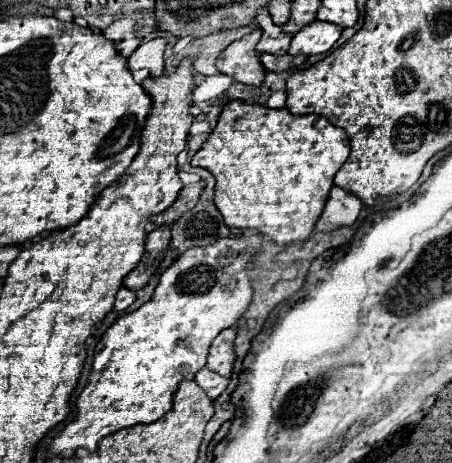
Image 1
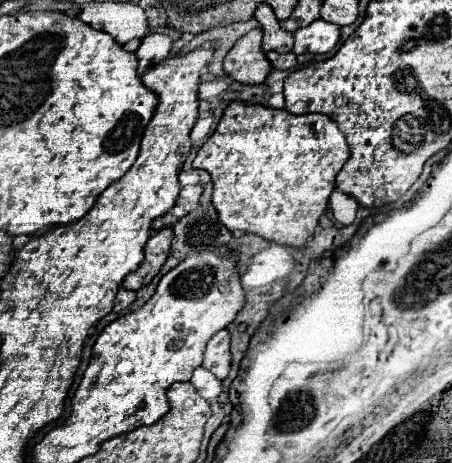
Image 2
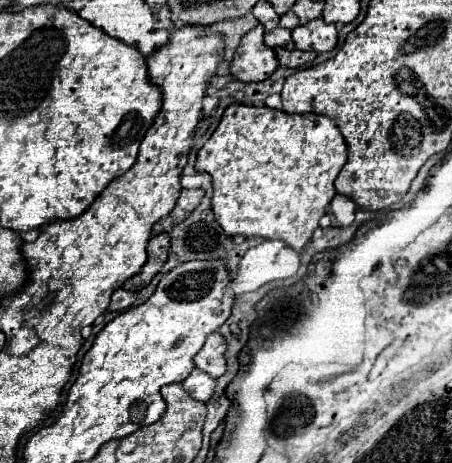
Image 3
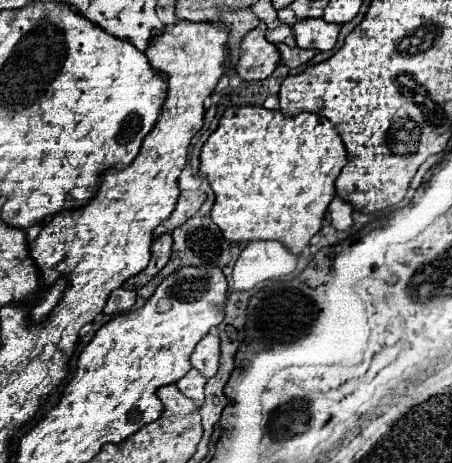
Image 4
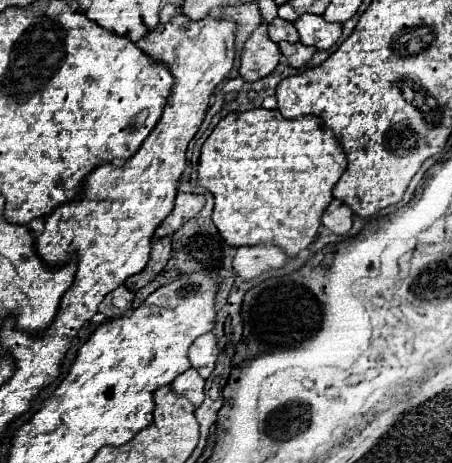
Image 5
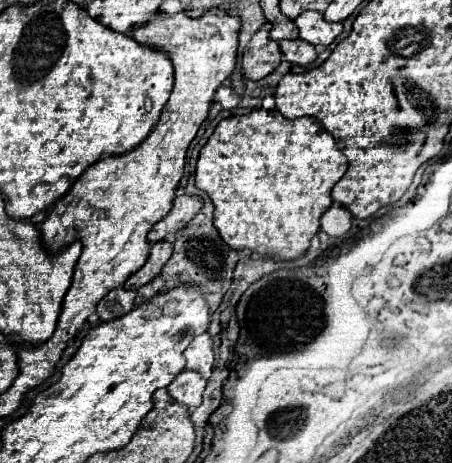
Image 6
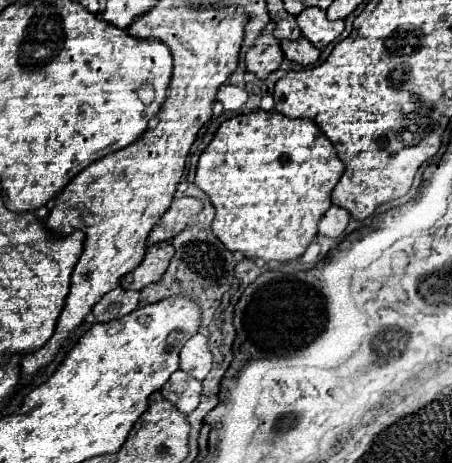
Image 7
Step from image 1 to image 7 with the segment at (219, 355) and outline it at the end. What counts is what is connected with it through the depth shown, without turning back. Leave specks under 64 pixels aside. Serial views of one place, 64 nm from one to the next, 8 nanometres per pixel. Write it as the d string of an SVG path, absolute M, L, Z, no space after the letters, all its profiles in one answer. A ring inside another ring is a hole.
M196 334L184 344L180 352L180 368L198 380L204 380L212 366L212 354L208 350L208 338L204 334Z

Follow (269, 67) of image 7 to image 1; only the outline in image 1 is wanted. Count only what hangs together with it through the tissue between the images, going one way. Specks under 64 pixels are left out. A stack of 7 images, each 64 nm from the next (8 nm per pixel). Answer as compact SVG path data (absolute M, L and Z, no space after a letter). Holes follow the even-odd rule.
M254 30L246 36L242 36L240 40L232 42L216 60L216 68L242 82L242 84L252 84L252 86L260 86L264 80L264 68L258 60L258 52L256 52L256 44L260 40L260 30Z

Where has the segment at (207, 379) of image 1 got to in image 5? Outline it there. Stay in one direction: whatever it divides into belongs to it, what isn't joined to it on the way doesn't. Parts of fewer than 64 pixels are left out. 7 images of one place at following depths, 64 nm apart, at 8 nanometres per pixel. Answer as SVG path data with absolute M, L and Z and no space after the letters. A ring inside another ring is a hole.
M190 368L172 382L172 390L188 398L194 406L200 406L204 400L204 378L194 368Z

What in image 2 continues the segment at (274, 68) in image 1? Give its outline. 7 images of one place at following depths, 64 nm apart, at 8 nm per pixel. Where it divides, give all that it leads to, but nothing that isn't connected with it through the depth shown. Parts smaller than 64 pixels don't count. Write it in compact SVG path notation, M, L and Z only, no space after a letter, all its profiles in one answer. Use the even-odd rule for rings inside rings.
M266 52L268 62L276 70L292 70L298 66L298 56L288 52L288 54L278 54L278 52Z

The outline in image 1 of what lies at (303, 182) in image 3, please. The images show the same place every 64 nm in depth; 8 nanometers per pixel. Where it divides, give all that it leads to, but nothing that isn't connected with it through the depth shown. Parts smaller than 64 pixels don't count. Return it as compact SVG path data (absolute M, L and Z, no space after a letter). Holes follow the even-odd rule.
M232 100L222 108L216 128L210 132L202 148L194 154L192 166L202 166L214 174L214 204L224 216L226 226L242 230L250 228L262 236L268 236L280 246L288 246L294 242L304 242L312 234L314 224L328 200L328 192L334 186L334 176L346 162L348 154L348 134L322 116L294 116L286 108L272 110L268 106Z

